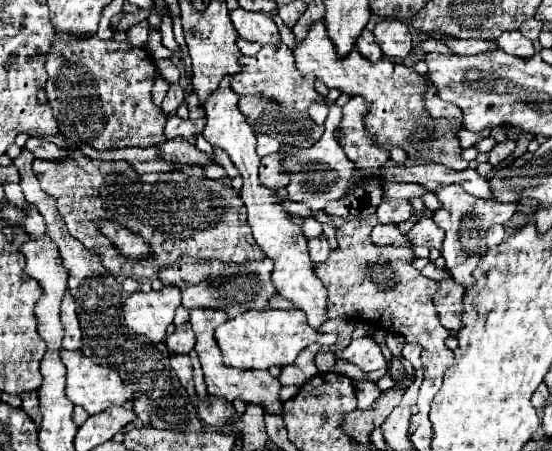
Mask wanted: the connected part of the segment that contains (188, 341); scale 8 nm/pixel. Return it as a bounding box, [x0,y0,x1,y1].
[165,324,195,354]

